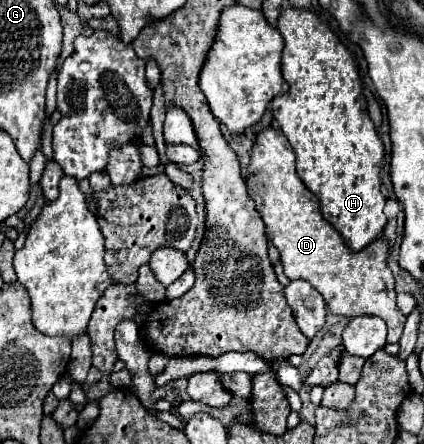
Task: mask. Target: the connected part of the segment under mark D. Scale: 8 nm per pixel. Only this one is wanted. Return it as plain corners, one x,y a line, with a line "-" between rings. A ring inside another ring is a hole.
266,127
256,135
248,175
248,195
266,227
268,241
280,251
288,279
308,281
326,301
334,315
358,317
376,315
388,325
388,343
398,343
406,317
396,305
394,275
386,265
388,247
380,237
364,251
354,253
320,213
318,199
304,187
296,173
296,155
280,129

